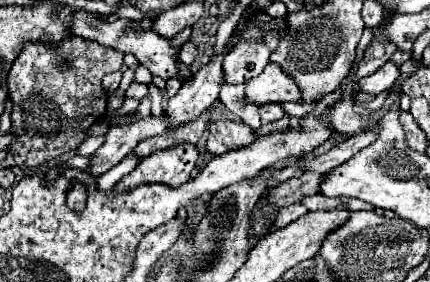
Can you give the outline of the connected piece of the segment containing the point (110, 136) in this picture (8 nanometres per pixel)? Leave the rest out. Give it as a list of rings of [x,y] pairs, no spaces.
[[[166,114],[158,118],[148,116],[144,120],[134,120],[122,126],[112,126],[106,134],[104,144],[92,154],[90,166],[86,170],[96,176],[108,172],[112,166],[116,166],[116,162],[120,162],[120,158],[124,158],[124,154],[130,154],[138,146],[138,142],[164,134],[168,128],[164,118]]]

